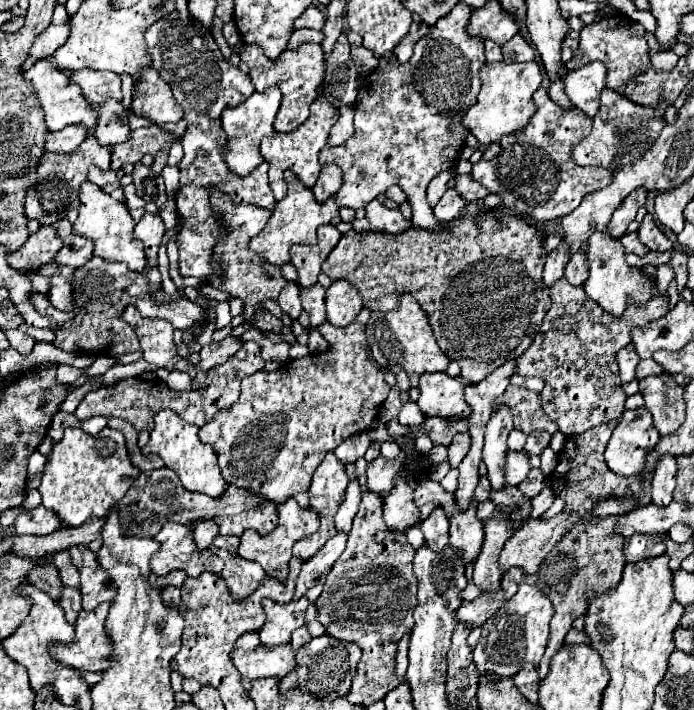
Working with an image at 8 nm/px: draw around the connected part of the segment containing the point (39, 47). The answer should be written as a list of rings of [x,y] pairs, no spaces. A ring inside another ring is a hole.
[[[51,24],[41,36],[37,36],[37,40],[23,64],[23,70],[29,70],[37,60],[49,58],[59,46],[65,44],[65,40],[67,40],[67,24],[63,24],[63,26]]]

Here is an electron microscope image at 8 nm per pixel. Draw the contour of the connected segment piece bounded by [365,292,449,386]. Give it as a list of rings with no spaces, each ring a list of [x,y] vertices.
[[[407,292],[399,296],[399,310],[371,312],[371,320],[365,324],[365,336],[371,346],[373,358],[381,366],[393,372],[405,370],[409,374],[411,386],[419,386],[419,376],[423,372],[445,372],[447,370],[449,358],[437,346],[427,314],[419,308],[415,298]]]

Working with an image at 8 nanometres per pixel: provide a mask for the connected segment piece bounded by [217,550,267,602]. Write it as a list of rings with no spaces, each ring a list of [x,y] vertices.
[[[225,550],[217,552],[223,558],[224,568],[221,572],[231,596],[235,598],[235,602],[241,602],[243,598],[247,598],[255,586],[259,586],[259,582],[265,580],[267,574],[259,564],[241,556],[231,556]]]

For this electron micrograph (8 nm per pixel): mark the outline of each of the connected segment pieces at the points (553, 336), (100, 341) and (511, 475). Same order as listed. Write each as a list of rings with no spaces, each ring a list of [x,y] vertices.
[[[565,278],[549,288],[551,308],[533,344],[515,358],[515,372],[521,376],[539,376],[545,382],[541,406],[565,436],[577,436],[587,428],[621,418],[625,410],[625,392],[617,370],[617,350],[631,344],[631,330],[645,326],[669,312],[667,296],[655,296],[643,308],[629,308],[623,316],[611,316],[595,304],[583,290]]]
[[[145,212],[141,222],[137,224],[137,238],[145,244],[145,256],[147,256],[147,264],[141,272],[133,272],[127,268],[127,264],[109,262],[99,256],[93,256],[85,266],[75,268],[73,282],[71,282],[71,286],[73,286],[71,298],[78,310],[60,312],[51,305],[46,294],[41,296],[41,293],[35,293],[29,296],[31,304],[42,315],[61,323],[61,327],[53,330],[55,332],[53,346],[67,350],[67,352],[83,352],[85,350],[91,356],[105,354],[105,356],[113,356],[113,358],[137,350],[137,344],[117,344],[117,332],[111,332],[111,328],[117,330],[117,326],[121,324],[121,312],[129,304],[157,306],[153,300],[153,294],[161,290],[161,274],[157,270],[157,248],[163,240],[163,234],[165,234],[165,226],[163,226],[161,218]]]
[[[509,450],[505,456],[505,464],[503,464],[503,476],[505,476],[505,484],[517,486],[529,472],[529,464],[527,464],[527,454],[525,452],[513,452]]]

